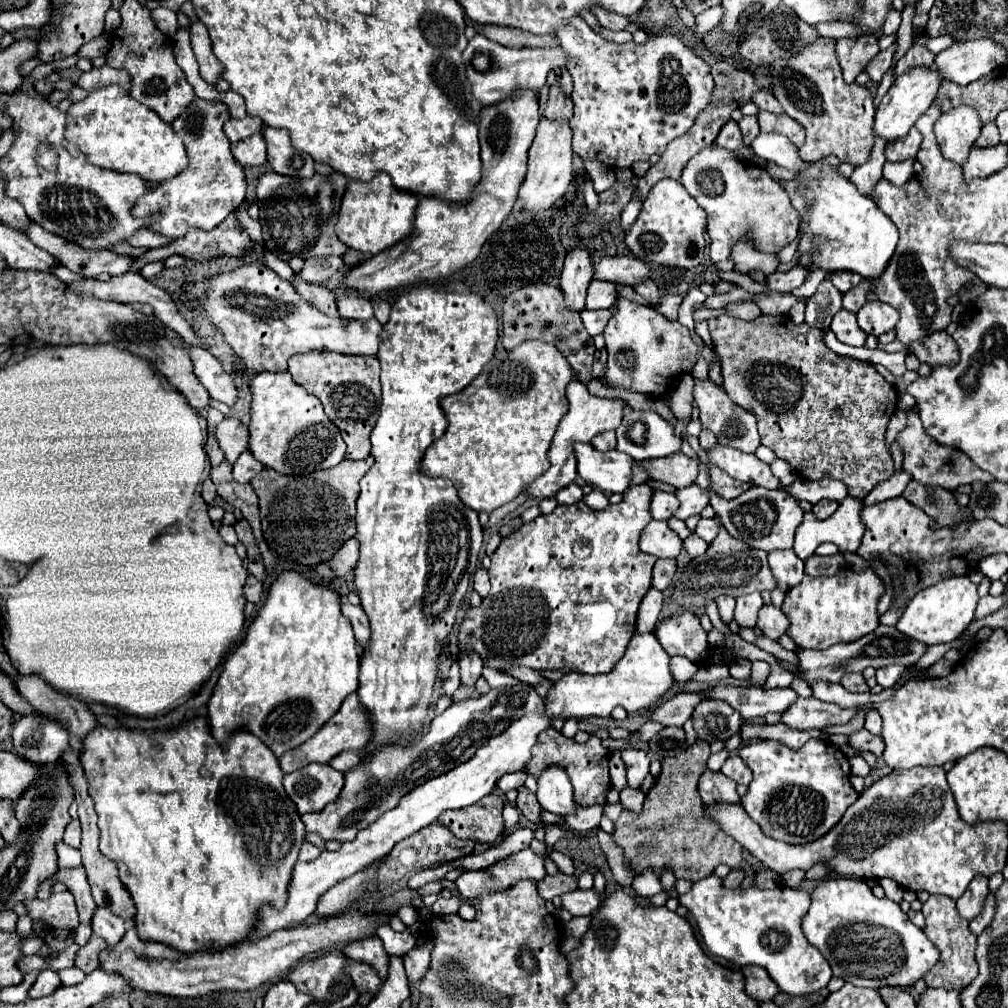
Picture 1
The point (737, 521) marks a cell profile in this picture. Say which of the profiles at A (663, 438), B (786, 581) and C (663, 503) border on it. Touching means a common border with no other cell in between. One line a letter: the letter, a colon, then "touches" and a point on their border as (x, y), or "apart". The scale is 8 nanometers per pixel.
A: apart
B: touches (779, 549)
C: apart

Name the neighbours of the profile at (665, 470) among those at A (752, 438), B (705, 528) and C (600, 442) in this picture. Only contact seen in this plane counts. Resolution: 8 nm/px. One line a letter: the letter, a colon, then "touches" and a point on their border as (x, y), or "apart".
A: apart
B: apart
C: apart

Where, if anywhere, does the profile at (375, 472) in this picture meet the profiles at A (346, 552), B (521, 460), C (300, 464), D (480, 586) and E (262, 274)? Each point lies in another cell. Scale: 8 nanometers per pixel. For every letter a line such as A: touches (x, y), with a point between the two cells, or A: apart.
A: touches (358, 552)
B: touches (442, 436)
C: apart
D: touches (473, 576)
E: touches (380, 339)

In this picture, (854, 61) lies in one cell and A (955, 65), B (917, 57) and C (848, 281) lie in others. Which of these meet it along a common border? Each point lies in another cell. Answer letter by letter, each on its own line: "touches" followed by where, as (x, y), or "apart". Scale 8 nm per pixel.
A: apart
B: apart
C: apart

